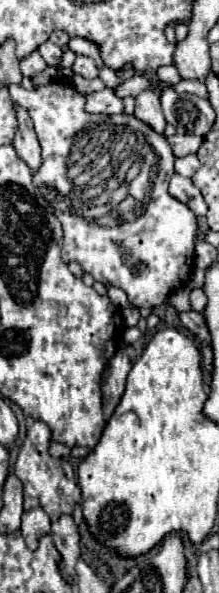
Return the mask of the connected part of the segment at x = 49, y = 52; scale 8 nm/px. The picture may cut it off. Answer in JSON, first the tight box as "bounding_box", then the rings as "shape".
{"bounding_box":[39,42,63,66],"shape":[[[43,42],[41,46],[39,46],[39,54],[43,56],[43,60],[45,60],[45,64],[47,66],[59,66],[59,62],[61,62],[61,56],[63,56],[63,50],[59,48],[59,46],[55,46],[53,42]]]}

